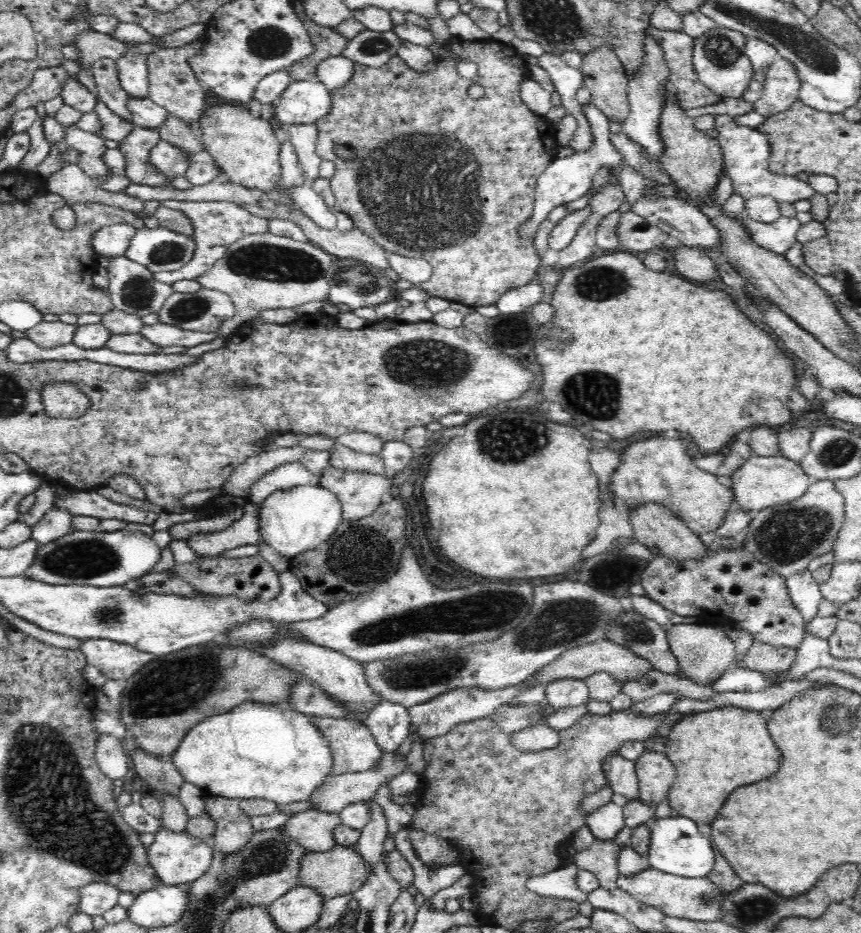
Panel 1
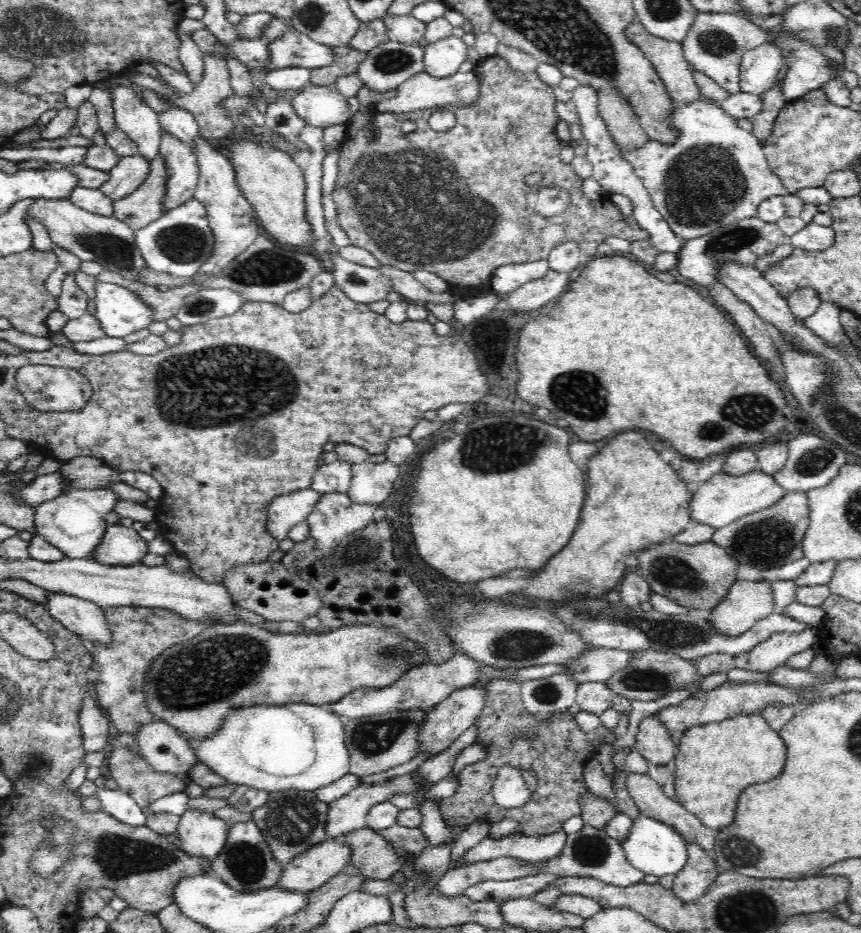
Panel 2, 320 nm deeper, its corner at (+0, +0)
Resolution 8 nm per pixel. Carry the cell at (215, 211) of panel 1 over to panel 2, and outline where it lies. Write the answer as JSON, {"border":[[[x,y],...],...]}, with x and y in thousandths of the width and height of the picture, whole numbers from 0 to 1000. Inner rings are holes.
{"border":[[[188,140],[186,150],[185,165],[195,183],[189,218],[193,223],[201,224],[225,212],[232,179],[225,161],[207,147]]]}

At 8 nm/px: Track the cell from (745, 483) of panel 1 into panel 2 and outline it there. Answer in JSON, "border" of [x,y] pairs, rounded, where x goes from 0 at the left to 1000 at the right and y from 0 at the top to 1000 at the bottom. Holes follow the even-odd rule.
{"border":[[[882,505],[858,510],[841,507],[829,508],[825,514],[808,523],[801,537],[800,552],[805,559],[821,562],[835,567],[862,555],[862,553],[897,542],[900,538],[906,537],[913,528],[899,516],[899,510]]]}

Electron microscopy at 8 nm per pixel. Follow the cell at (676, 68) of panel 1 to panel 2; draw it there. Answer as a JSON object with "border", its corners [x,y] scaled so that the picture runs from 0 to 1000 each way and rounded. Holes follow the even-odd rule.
{"border":[[[740,21],[727,30],[727,40],[733,46],[741,49],[748,57],[748,60],[756,66],[756,70],[763,75],[764,81],[771,87],[775,100],[782,107],[783,115],[794,114],[797,110],[806,109],[814,104],[813,94],[807,87],[801,69],[793,57],[792,46],[771,43],[755,36],[749,32],[749,28]]]}

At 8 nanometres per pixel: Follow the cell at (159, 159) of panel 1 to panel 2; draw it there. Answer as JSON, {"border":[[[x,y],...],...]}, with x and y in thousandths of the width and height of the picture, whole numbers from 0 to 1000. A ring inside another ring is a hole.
{"border":[[[158,167],[141,168],[137,176],[124,184],[123,195],[115,202],[129,215],[144,212],[170,193],[174,184],[175,174]]]}

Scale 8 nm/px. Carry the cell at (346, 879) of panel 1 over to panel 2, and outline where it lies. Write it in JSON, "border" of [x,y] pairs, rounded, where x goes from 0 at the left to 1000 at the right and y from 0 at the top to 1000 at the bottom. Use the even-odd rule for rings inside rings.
{"border":[[[424,886],[411,890],[402,896],[397,896],[396,899],[409,911],[407,925],[411,925],[424,943],[453,942],[470,928],[467,919],[460,914],[458,907],[432,887]]]}

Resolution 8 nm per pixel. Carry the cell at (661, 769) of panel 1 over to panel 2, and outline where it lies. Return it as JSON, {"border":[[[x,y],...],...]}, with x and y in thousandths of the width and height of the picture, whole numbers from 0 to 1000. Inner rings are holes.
{"border":[[[750,766],[742,776],[736,802],[746,807],[753,819],[776,819],[783,815],[786,800],[764,766]]]}

